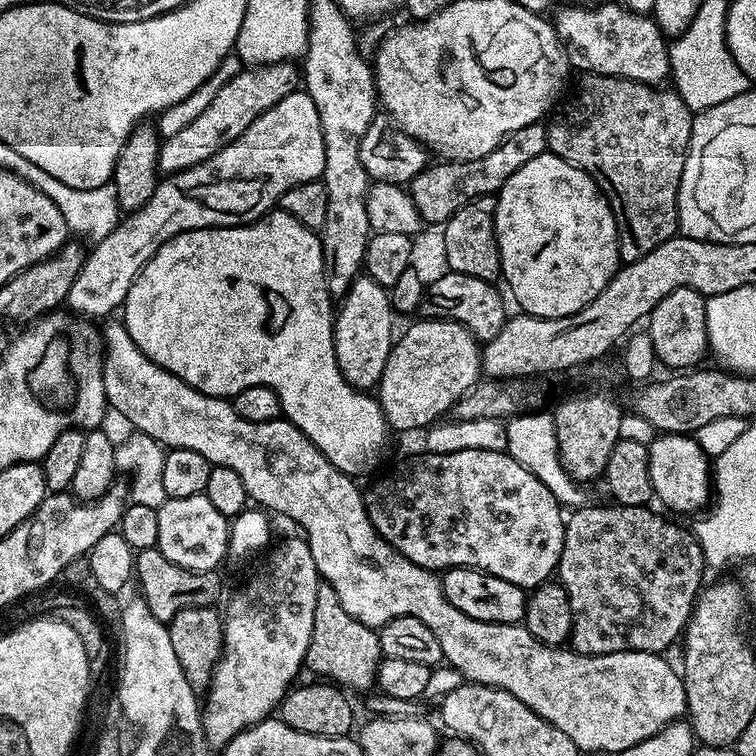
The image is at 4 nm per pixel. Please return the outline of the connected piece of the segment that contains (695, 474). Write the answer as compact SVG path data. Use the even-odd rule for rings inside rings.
M660 434L655 438L656 441L648 444L650 482L655 499L660 499L666 507L673 508L676 512L699 513L709 503L710 485L714 480L709 456L691 435ZM700 507L702 508L699 510Z

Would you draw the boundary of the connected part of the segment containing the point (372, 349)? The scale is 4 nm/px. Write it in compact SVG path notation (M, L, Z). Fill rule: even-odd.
M366 274L357 276L350 290L339 301L332 326L336 361L346 382L353 388L372 390L379 385L382 370L386 370L386 358L394 343L392 319L394 313L389 289Z

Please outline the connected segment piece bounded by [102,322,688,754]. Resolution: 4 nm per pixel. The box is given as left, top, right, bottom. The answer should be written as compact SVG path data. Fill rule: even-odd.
M122 322L103 325L102 343L104 345L104 389L106 390L109 409L113 413L116 411L118 415L125 416L133 424L132 428L135 431L148 435L157 443L163 445L165 449L185 448L186 450L198 450L198 454L202 454L202 458L206 458L215 467L234 470L234 474L238 474L238 478L242 478L242 486L248 488L248 499L253 505L259 506L272 514L281 512L282 515L289 516L294 523L301 524L304 527L302 529L303 535L310 546L310 554L314 554L314 566L318 566L321 581L329 584L334 590L334 594L338 594L338 602L342 602L342 606L346 609L346 614L350 614L350 618L358 618L358 622L377 630L383 628L385 624L389 624L394 618L402 618L403 616L413 616L418 618L418 622L426 622L426 626L430 626L430 630L434 630L434 638L438 638L438 646L442 646L442 654L447 667L454 668L462 673L465 681L474 684L485 684L491 688L506 690L506 694L514 694L514 698L518 698L518 702L530 706L530 710L534 710L534 714L541 716L550 726L558 726L558 730L562 730L562 734L567 734L574 742L574 746L578 746L581 753L584 754L588 754L588 752L619 754L622 750L626 750L630 746L658 734L658 730L662 730L667 724L672 724L674 721L681 719L687 713L688 703L686 702L683 675L677 669L675 672L672 669L671 662L664 660L668 658L663 655L654 652L615 652L614 654L602 654L601 656L583 656L582 653L571 651L564 646L543 644L538 638L534 638L534 634L530 634L530 630L524 628L523 623L495 624L494 622L478 622L478 618L470 618L470 614L462 614L462 610L458 610L458 606L450 606L450 602L444 593L441 577L435 571L420 568L414 562L410 562L410 558L406 558L401 552L394 550L394 546L390 546L381 538L378 530L374 530L374 526L364 509L364 498L361 489L356 489L357 481L345 474L345 472L338 471L316 449L314 442L310 442L310 438L306 438L306 434L302 434L302 430L298 430L283 418L271 420L270 422L246 422L246 418L238 418L238 414L227 399L202 394L198 389L191 388L189 384L182 382L182 378L170 374L170 370L166 370L162 366L158 366L150 358L146 358L146 354L142 354L142 350L138 350L134 338L130 338L130 334Z

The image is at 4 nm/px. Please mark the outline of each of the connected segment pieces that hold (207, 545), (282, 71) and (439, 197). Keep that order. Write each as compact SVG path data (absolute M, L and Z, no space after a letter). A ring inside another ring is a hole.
M208 496L167 498L158 514L158 542L156 547L170 562L191 572L214 572L228 556L229 517L218 514Z
M292 62L283 64L261 63L259 66L245 67L234 78L230 78L210 98L210 106L190 122L190 126L182 126L178 134L167 137L160 146L160 172L171 174L181 172L190 166L198 166L198 162L206 162L218 150L222 150L234 138L238 138L258 118L258 114L266 114L270 106L277 102L282 102L286 94L297 91L301 87L302 76L298 71L297 65Z
M543 123L522 126L514 135L502 141L490 154L473 160L449 160L436 162L418 173L410 181L410 193L414 206L420 211L420 219L425 225L443 226L462 206L480 196L496 196L501 186L514 174L514 170L522 170L526 162L538 158L548 151L548 129Z

